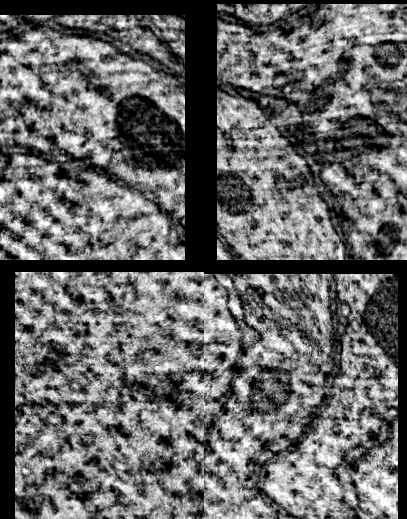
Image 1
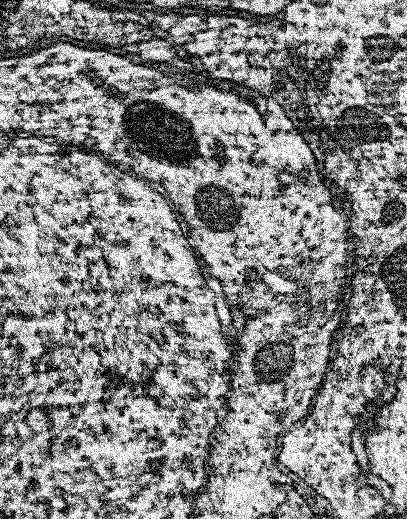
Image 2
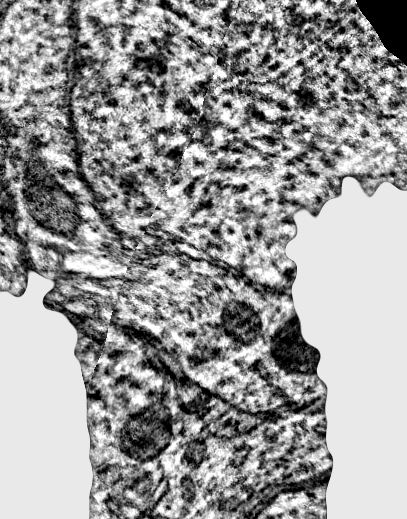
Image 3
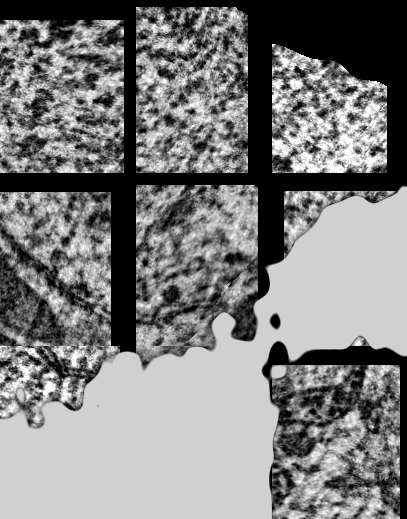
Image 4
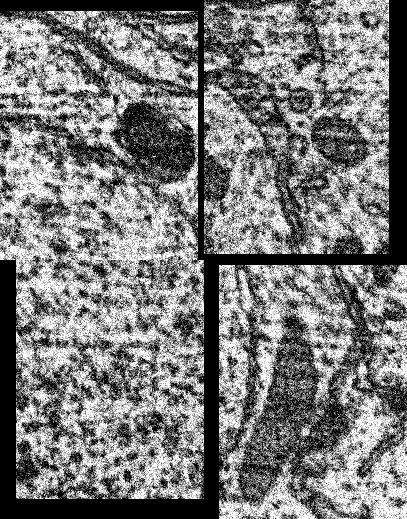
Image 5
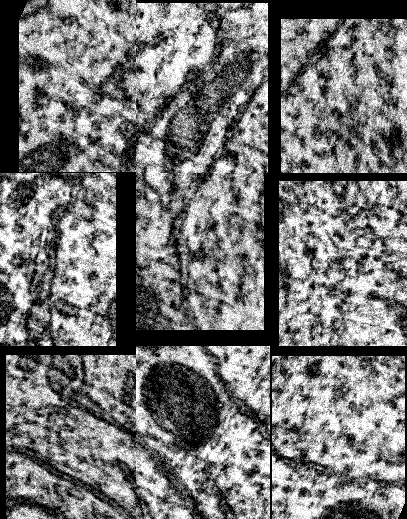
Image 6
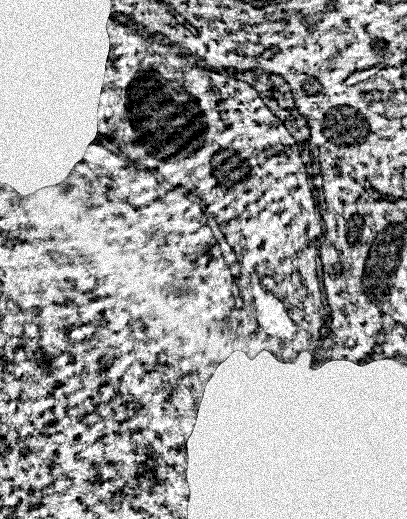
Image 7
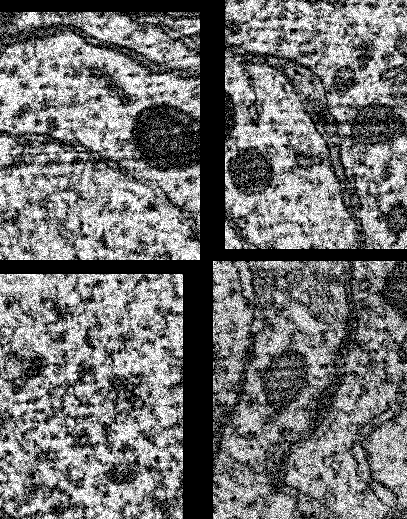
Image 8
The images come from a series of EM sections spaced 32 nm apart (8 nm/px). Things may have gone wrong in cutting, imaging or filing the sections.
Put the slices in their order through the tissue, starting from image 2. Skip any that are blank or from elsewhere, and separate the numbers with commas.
2, 1, 8, 3, 7, 6, 4, 5

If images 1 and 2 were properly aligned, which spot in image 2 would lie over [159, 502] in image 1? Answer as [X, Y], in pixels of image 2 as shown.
[151, 506]

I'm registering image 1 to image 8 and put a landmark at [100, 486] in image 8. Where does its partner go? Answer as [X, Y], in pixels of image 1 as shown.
[135, 474]

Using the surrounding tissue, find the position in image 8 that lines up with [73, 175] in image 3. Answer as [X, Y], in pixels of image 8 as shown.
[247, 398]

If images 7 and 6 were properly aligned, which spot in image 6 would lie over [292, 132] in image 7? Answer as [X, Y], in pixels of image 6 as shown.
[48, 320]

